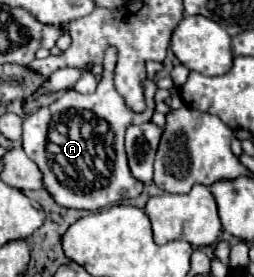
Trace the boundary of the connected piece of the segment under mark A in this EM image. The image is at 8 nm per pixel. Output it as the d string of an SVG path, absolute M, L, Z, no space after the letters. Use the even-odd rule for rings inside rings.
M108 46L104 50L104 76L96 88L94 94L78 94L76 90L66 90L56 102L52 102L46 108L40 108L38 112L30 114L24 118L24 134L22 134L22 148L28 154L30 160L36 162L36 166L42 172L42 182L44 188L50 192L50 196L54 198L54 202L62 208L72 208L72 210L100 210L112 204L118 204L120 200L130 200L136 198L142 192L142 184L128 172L128 160L126 160L126 152L124 152L124 130L130 124L144 124L152 118L154 112L154 92L156 92L156 84L154 81L146 79L144 81L144 102L146 102L146 110L144 112L132 112L124 98L116 92L114 88L114 66L116 66L116 48ZM90 112L98 118L104 120L108 124L110 132L94 132L96 128L96 120L90 118Z

